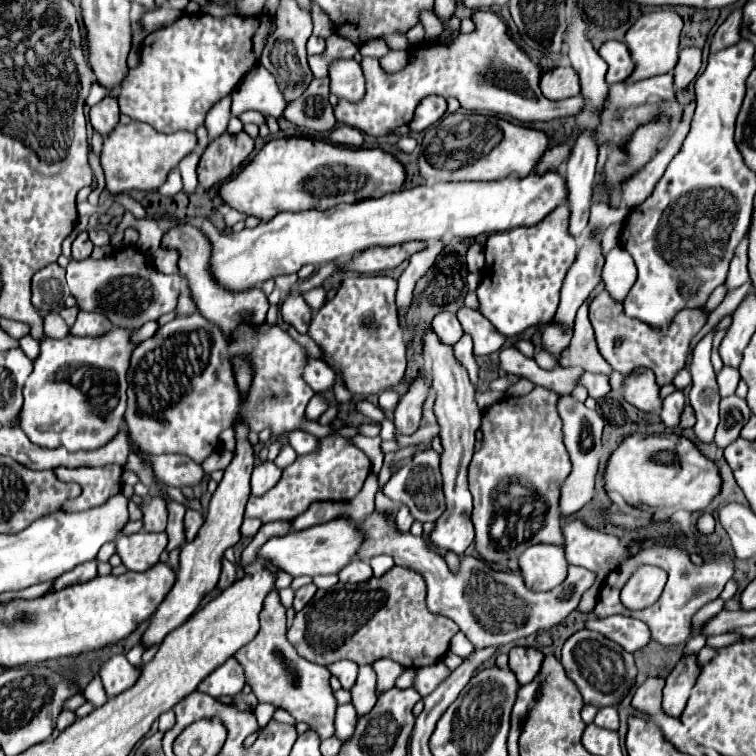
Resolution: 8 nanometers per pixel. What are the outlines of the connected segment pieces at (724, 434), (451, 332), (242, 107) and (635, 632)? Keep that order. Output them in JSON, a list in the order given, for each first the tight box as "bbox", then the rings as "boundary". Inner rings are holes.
[{"bbox":[714,394,750,448],"boundary":[[[736,394],[722,398],[720,424],[718,424],[716,436],[714,436],[716,446],[726,448],[728,444],[732,444],[732,440],[736,440],[740,436],[740,430],[748,422],[748,418],[750,418],[750,408],[744,398],[738,398]]]},{"bbox":[432,312,464,346],"boundary":[[[440,312],[440,314],[434,318],[432,328],[434,328],[438,340],[440,340],[442,344],[448,344],[448,346],[456,344],[456,342],[462,338],[462,334],[464,334],[464,332],[462,332],[462,326],[460,326],[460,322],[458,322],[458,318],[456,318],[456,314],[450,314],[450,312]]]},{"bbox":[232,66,286,118],"boundary":[[[256,66],[232,92],[232,116],[240,116],[246,110],[258,110],[262,114],[280,118],[284,108],[286,102],[274,82],[274,76],[262,66]]]},{"bbox":[586,616,650,652],"boundary":[[[608,616],[608,618],[590,618],[586,624],[588,630],[596,630],[606,638],[614,640],[628,652],[636,652],[650,642],[650,628],[642,620],[628,616]]]}]

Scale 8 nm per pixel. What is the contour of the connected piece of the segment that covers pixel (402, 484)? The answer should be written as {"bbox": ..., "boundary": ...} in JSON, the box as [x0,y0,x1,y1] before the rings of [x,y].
{"bbox":[384,450,446,522],"boundary":[[[422,450],[418,452],[410,462],[406,462],[384,486],[384,494],[396,502],[402,502],[410,508],[412,516],[420,522],[436,522],[444,508],[446,508],[446,500],[444,500],[444,492],[442,492],[442,476],[440,476],[440,456],[434,450]]]}

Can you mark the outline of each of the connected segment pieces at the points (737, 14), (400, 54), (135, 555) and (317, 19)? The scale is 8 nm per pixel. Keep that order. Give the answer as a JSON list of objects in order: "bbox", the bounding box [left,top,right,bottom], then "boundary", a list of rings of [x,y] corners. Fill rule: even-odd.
[{"bbox":[710,8,742,52],"boundary":[[[742,8],[730,12],[730,16],[718,26],[710,44],[710,52],[718,52],[722,48],[736,44],[740,40],[740,24],[742,24]]]},{"bbox":[380,50,408,72],"boundary":[[[396,50],[396,52],[390,52],[388,56],[384,56],[380,60],[380,66],[386,70],[386,72],[398,72],[400,68],[404,68],[408,64],[408,52],[406,50]]]},{"bbox":[116,532,166,572],"boundary":[[[136,532],[130,536],[120,536],[116,542],[116,552],[120,554],[124,566],[134,572],[146,572],[152,568],[166,548],[166,532]]]},{"bbox":[312,4,332,38],"boundary":[[[312,4],[312,20],[314,20],[314,34],[316,36],[328,38],[332,34],[332,22],[330,22],[330,18],[316,4]]]}]

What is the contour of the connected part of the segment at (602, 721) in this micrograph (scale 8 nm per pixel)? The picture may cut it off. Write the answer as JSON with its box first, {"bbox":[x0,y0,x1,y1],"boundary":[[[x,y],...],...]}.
{"bbox":[594,708,618,730],"boundary":[[[600,708],[594,720],[596,726],[608,728],[608,730],[618,730],[618,712],[616,708]]]}

